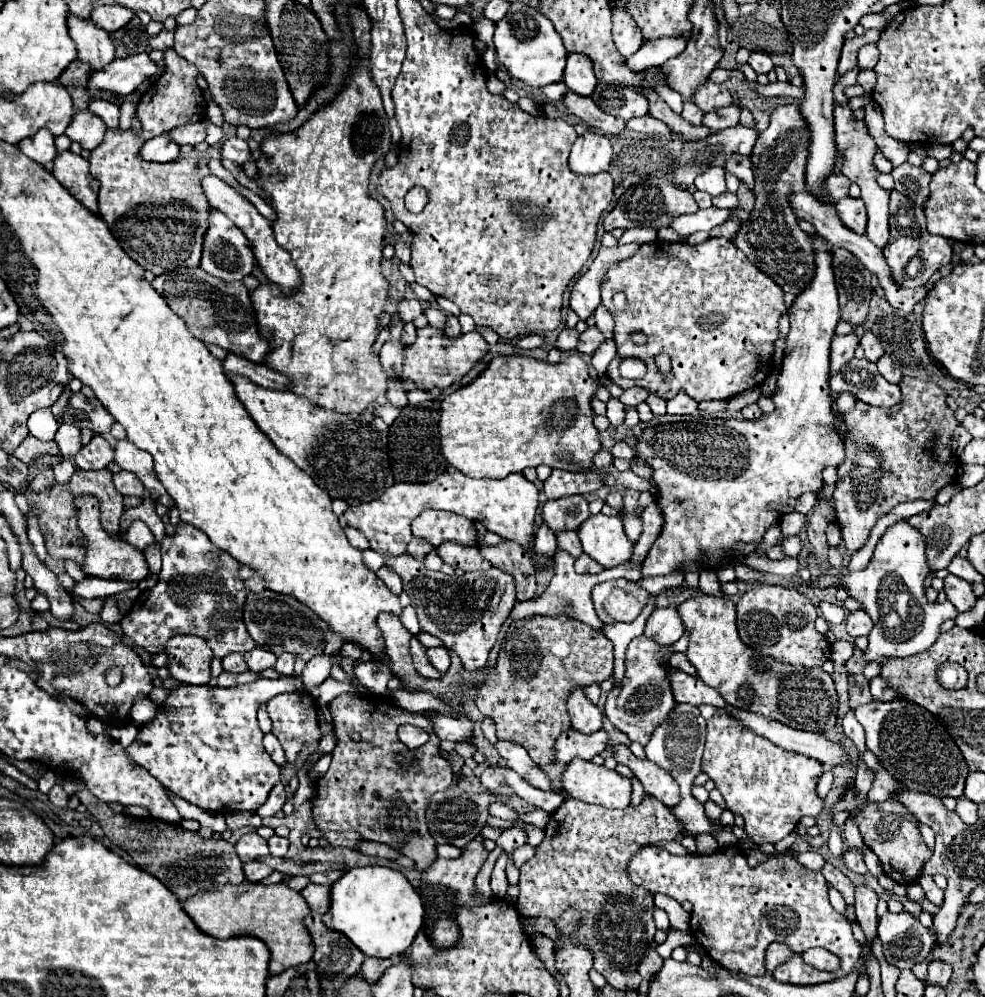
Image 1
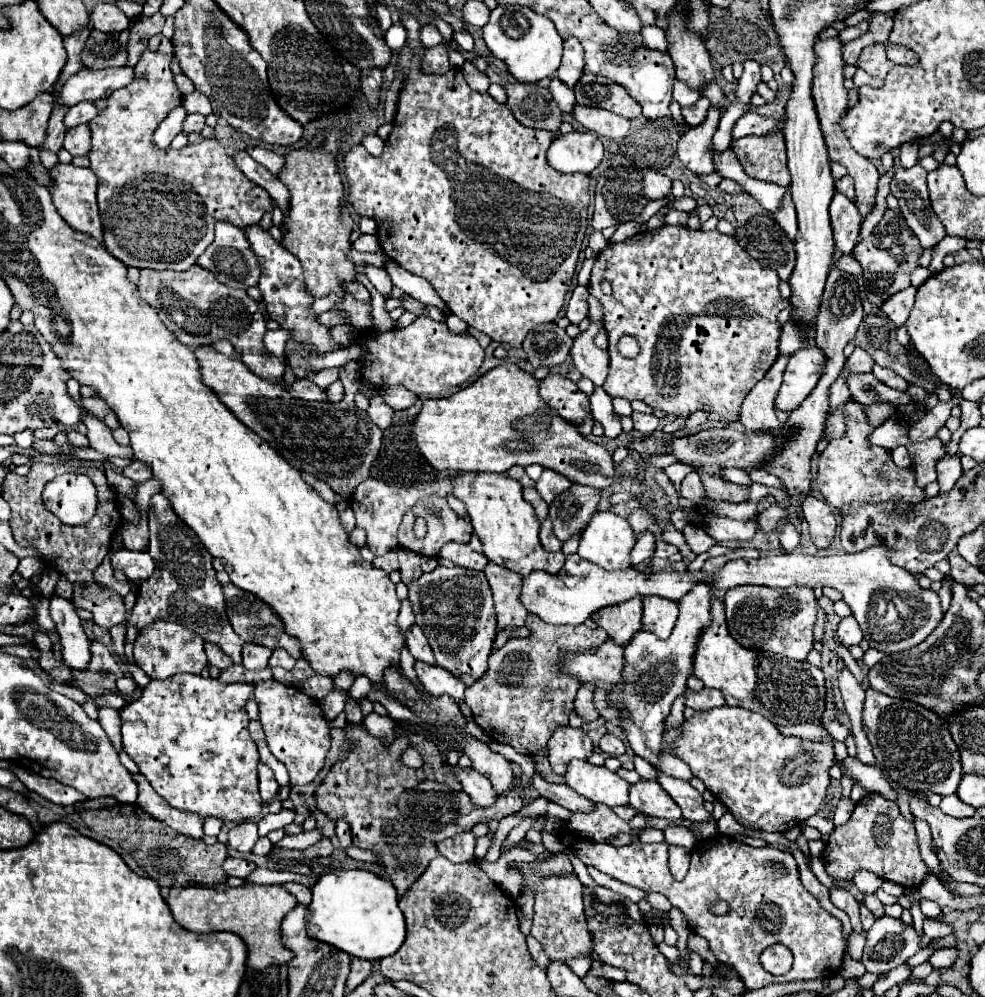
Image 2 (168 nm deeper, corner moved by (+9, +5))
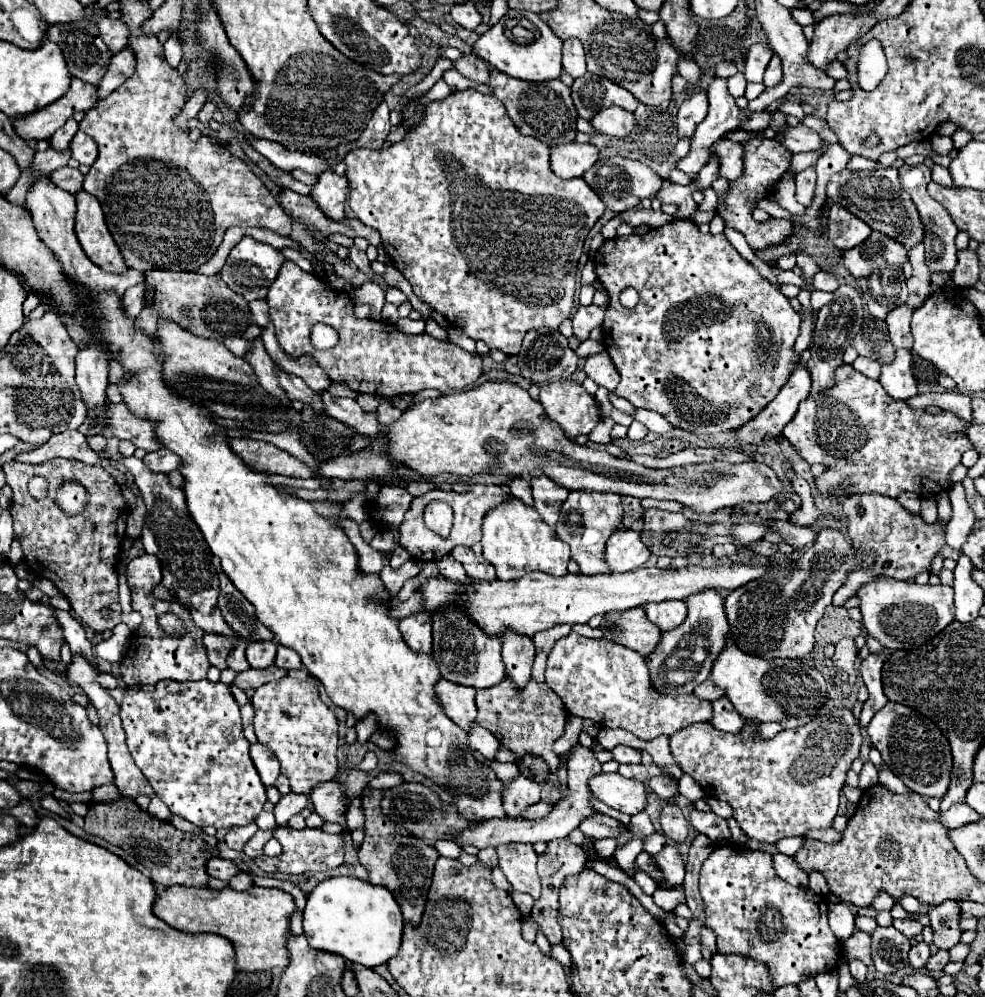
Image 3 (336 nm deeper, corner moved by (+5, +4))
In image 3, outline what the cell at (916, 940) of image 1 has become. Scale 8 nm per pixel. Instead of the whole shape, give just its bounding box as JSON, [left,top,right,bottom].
[871,927,911,975]

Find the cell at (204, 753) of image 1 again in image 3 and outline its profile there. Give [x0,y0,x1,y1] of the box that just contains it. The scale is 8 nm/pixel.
[121,681,267,829]

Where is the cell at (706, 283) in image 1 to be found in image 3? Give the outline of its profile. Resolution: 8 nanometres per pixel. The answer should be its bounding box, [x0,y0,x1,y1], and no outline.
[595,221,801,435]

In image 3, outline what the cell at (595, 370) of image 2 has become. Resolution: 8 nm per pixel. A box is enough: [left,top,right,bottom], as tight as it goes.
[585,351,619,391]

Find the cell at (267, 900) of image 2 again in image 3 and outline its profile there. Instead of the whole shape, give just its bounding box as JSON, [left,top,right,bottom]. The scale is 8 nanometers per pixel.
[153,885,295,971]

